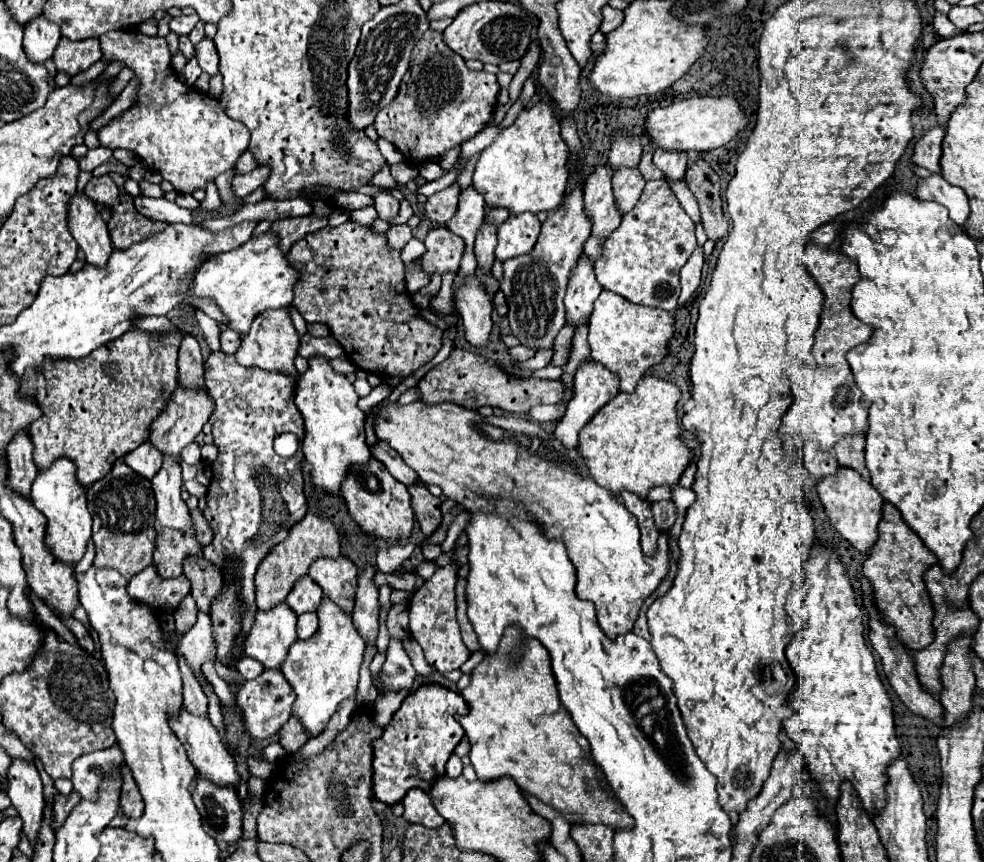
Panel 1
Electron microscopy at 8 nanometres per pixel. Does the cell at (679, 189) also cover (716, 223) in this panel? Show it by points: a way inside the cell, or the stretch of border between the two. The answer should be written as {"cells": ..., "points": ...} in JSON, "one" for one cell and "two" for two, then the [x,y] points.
{"cells":"two","points":[[685,181],[688,185],[688,188],[692,191],[692,194],[694,194],[696,200],[698,201],[698,206],[702,215],[702,223]]}

